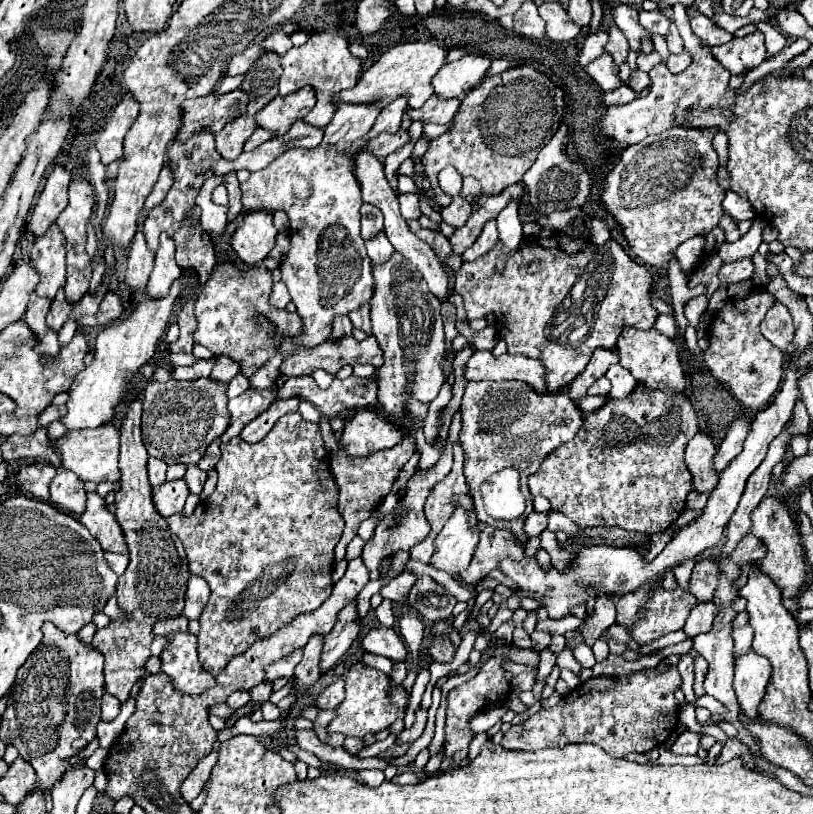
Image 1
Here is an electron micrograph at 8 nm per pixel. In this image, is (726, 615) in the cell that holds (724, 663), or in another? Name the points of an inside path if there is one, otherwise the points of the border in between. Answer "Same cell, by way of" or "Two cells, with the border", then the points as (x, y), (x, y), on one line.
Same cell, by way of (723, 639)

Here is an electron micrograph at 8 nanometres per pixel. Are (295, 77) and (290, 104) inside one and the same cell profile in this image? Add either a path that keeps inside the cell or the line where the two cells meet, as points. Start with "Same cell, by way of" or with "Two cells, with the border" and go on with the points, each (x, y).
Two cells, with the border (278, 95), (286, 96), (286, 94), (292, 94), (292, 92), (300, 90), (302, 86), (312, 86), (316, 93), (316, 105), (306, 114), (304, 119)

